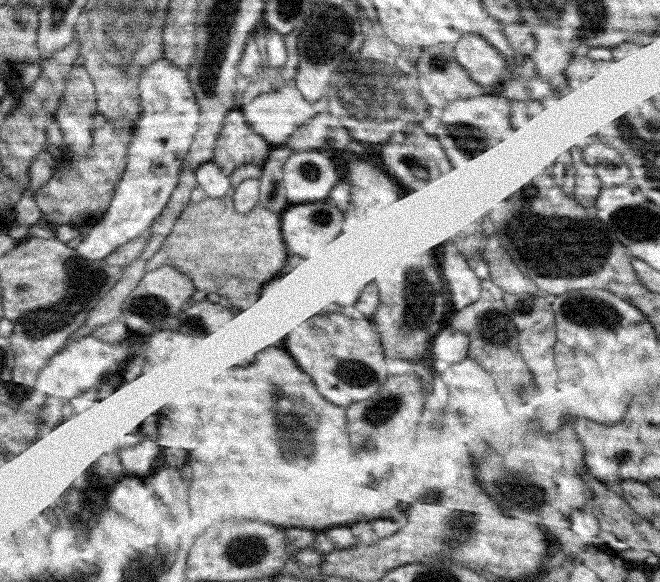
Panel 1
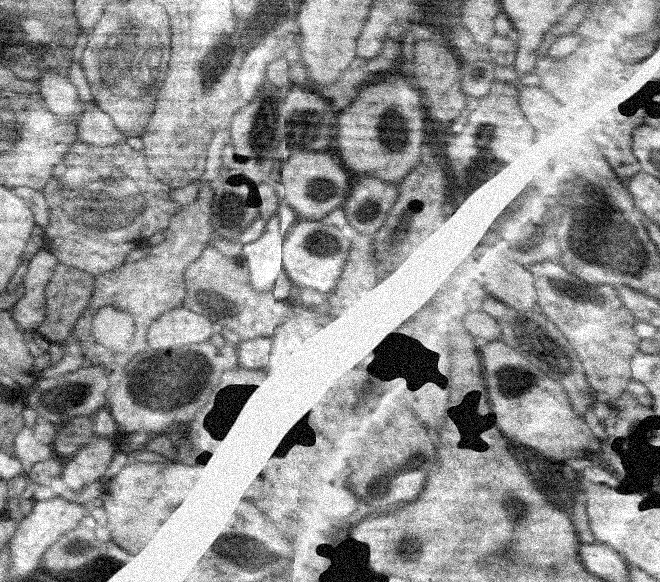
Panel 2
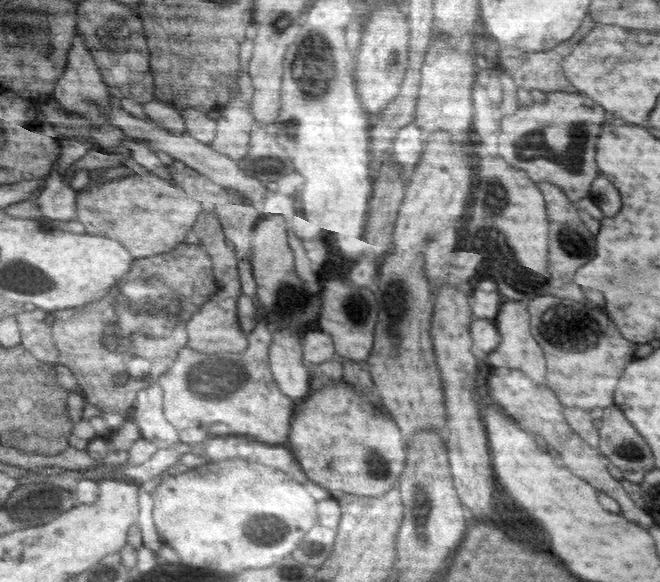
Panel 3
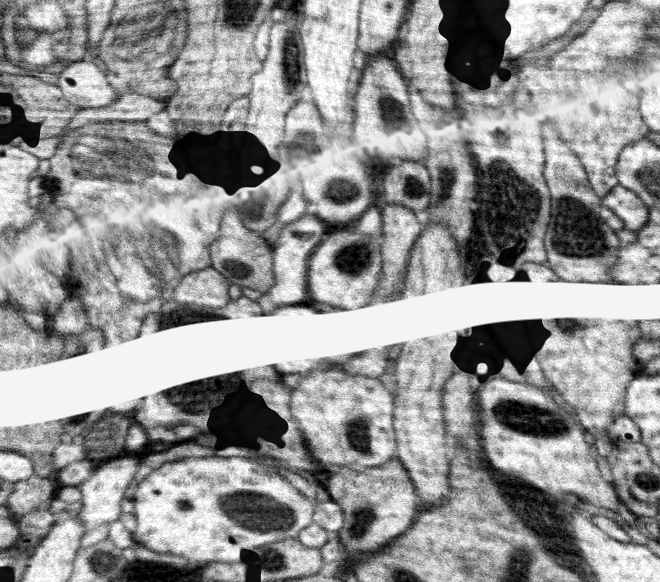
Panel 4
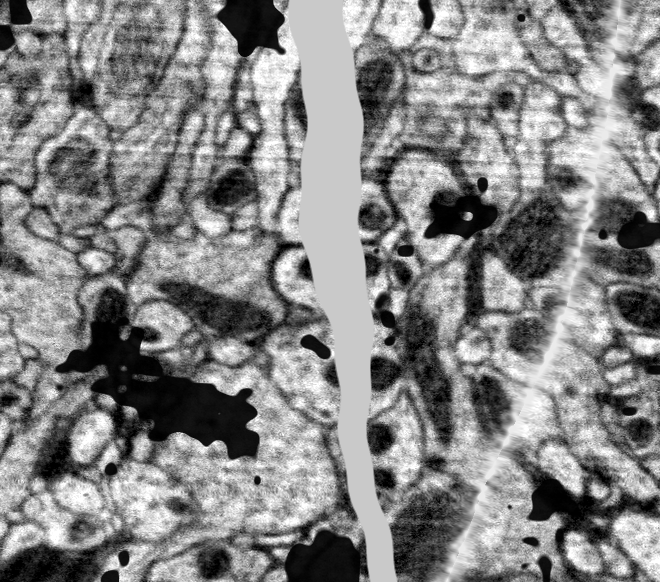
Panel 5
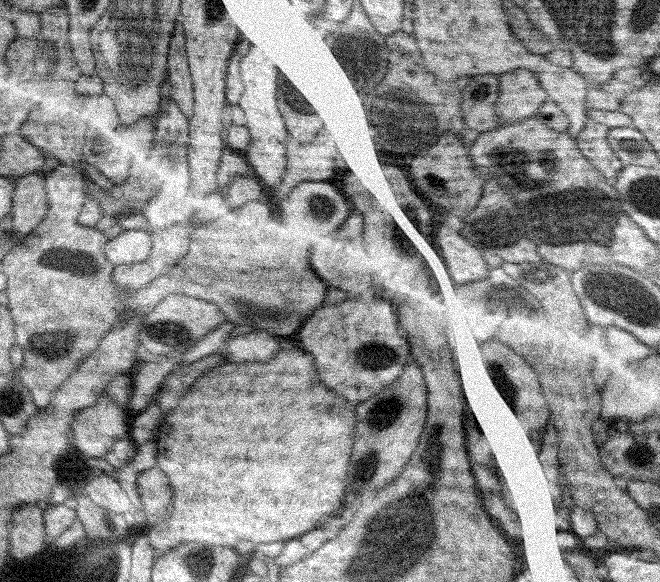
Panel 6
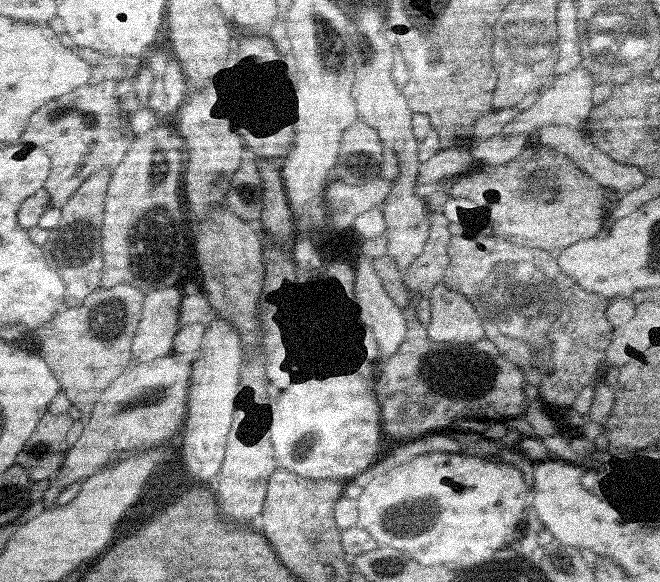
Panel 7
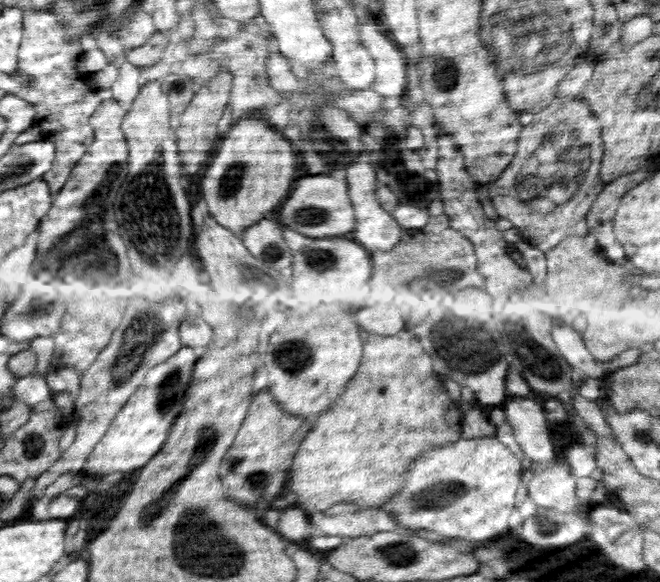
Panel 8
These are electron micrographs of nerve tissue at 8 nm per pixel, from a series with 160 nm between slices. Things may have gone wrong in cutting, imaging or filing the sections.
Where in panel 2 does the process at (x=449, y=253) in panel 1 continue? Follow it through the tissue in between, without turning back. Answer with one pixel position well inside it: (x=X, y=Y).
(x=511, y=284)

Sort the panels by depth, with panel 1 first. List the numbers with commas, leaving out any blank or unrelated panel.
1, 6, 5, 8, 2, 4, 7, 3

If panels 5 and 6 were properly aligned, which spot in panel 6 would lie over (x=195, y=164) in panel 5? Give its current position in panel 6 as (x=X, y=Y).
(x=201, y=153)

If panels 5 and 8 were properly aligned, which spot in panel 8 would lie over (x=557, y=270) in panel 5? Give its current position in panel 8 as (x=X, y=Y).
(x=136, y=255)

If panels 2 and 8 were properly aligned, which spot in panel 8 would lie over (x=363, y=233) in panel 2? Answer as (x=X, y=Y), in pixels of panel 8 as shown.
(x=276, y=259)

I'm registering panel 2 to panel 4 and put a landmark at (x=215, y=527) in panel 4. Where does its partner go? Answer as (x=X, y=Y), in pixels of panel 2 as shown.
(x=215, y=570)

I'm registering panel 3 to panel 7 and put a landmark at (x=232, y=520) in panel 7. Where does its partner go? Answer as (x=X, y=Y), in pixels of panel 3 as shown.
(x=442, y=525)

